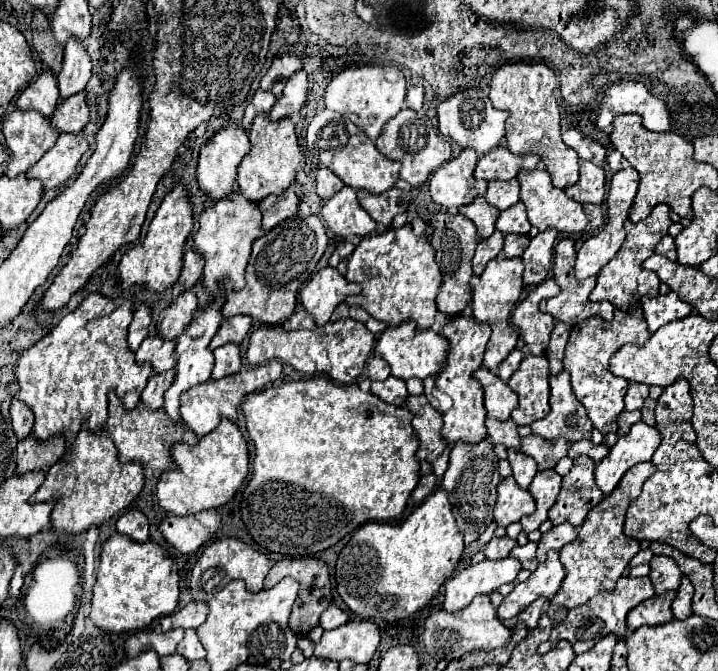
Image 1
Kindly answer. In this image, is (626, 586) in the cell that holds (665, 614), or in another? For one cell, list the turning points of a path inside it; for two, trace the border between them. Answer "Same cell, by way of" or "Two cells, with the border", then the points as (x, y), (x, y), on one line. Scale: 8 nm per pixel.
Two cells, with the border (628, 634), (626, 624), (627, 613), (631, 611), (633, 607), (640, 605), (643, 601), (646, 601), (649, 597), (652, 597), (655, 594)

